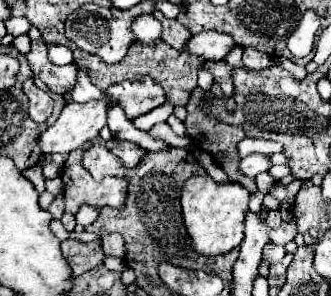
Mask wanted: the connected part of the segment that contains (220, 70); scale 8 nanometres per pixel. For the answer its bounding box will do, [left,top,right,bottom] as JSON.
[202,60,234,98]

